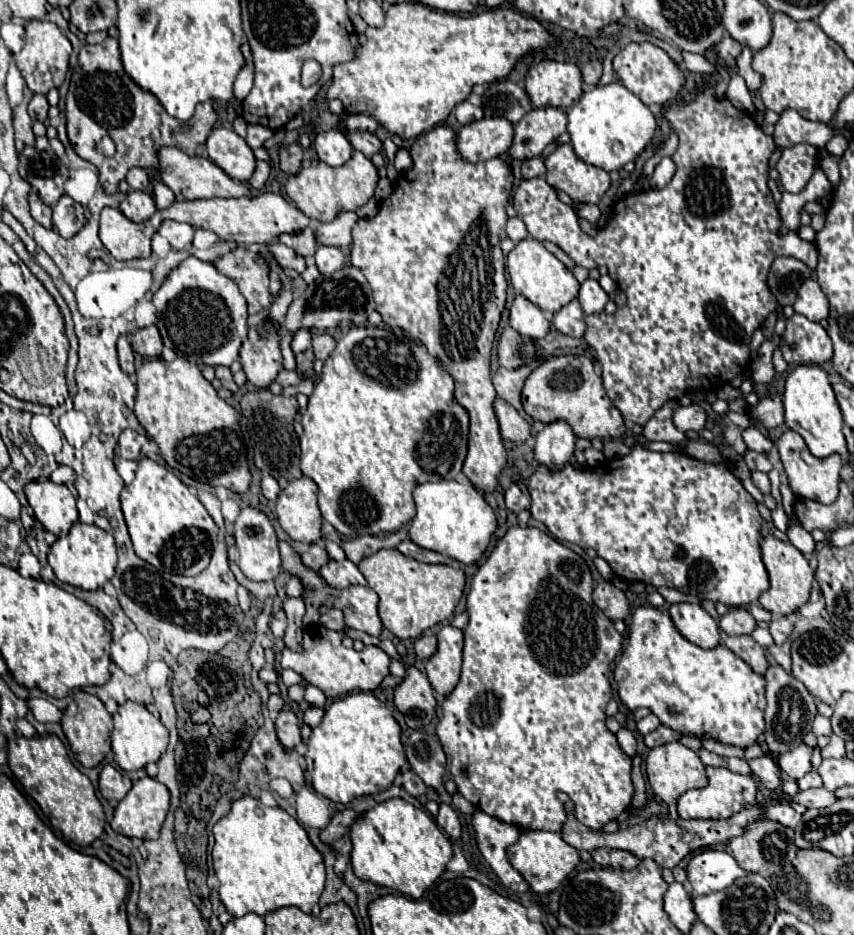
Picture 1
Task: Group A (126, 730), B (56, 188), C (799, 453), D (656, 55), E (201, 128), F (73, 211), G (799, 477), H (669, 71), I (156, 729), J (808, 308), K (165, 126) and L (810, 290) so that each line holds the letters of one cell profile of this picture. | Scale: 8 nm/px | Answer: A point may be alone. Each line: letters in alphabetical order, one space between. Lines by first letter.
A I
B
C G
D H
E K
F
J L

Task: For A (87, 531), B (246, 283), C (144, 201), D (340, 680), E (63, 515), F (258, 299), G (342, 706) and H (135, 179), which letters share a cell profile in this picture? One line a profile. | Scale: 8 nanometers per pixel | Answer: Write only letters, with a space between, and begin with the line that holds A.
A
B F
C
D
E
G
H

